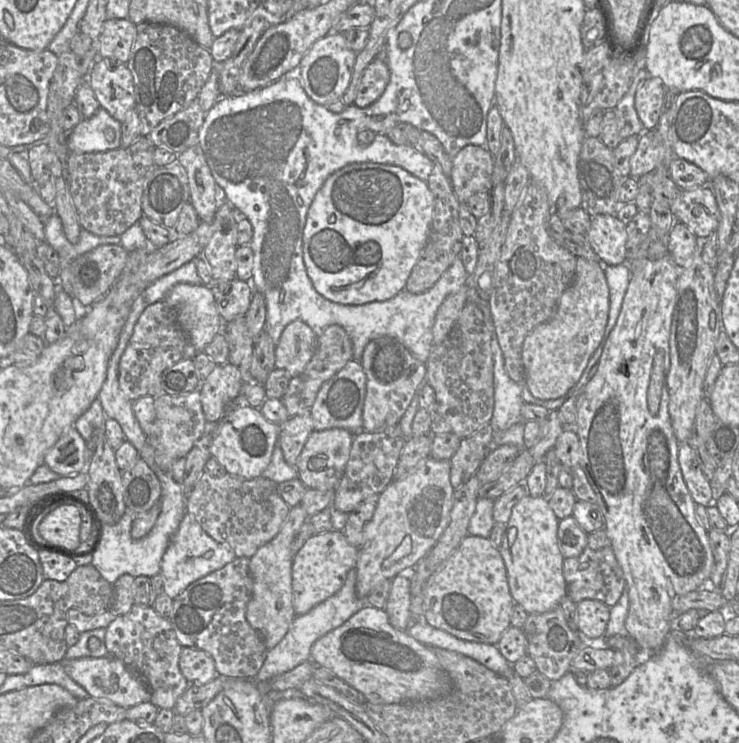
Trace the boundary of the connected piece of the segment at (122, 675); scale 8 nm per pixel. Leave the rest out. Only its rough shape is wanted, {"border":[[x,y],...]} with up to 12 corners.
{"border":[[63,659],[91,697],[125,709],[151,700],[144,678],[122,660]]}

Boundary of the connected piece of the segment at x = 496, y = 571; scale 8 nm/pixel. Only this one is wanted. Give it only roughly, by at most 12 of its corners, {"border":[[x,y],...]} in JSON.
{"border":[[468,534],[428,579],[423,620],[496,645],[513,605],[498,547]]}

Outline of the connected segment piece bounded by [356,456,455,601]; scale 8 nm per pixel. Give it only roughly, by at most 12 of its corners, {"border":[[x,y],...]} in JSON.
{"border":[[428,457],[378,496],[356,595],[408,574],[450,521],[449,460]]}

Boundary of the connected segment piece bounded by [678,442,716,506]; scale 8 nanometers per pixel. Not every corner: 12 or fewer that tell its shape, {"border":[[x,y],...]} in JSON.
{"border":[[687,442],[678,461],[696,504],[711,505],[716,493]]}

